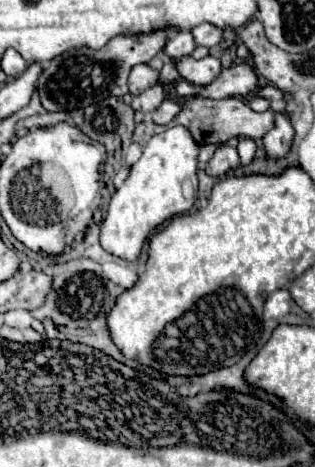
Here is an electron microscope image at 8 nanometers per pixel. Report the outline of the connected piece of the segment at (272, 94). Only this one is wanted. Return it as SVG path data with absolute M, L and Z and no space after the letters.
M266 85L264 87L260 87L257 92L255 92L254 96L267 98L270 102L270 108L275 111L282 111L284 109L283 104L283 94L277 90L277 87Z

